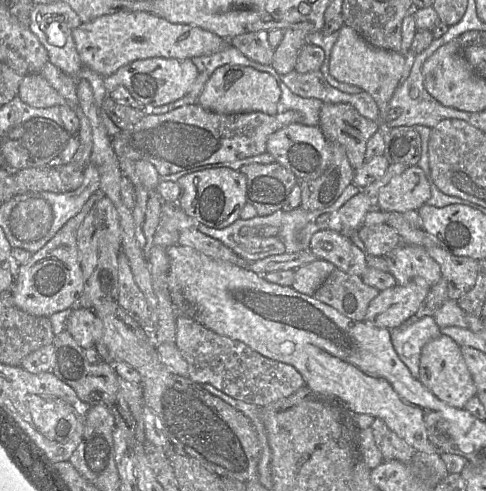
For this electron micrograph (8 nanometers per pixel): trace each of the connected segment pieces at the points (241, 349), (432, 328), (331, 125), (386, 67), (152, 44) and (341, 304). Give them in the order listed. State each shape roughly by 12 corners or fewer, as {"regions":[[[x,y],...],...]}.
{"regions":[[[178,314],[188,377],[261,408],[305,386],[291,365]],[[431,316],[391,330],[393,349],[414,378],[422,348],[440,335]],[[323,103],[319,128],[355,170],[378,130],[345,103]],[[343,25],[329,72],[360,87],[381,109],[404,57],[372,47]],[[124,11],[75,28],[83,67],[192,59],[230,44],[189,24]],[[335,268],[313,297],[364,321],[378,289]]]}

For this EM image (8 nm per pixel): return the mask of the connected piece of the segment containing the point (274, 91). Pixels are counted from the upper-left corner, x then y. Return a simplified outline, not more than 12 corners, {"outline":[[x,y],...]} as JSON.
{"outline":[[226,64],[197,104],[219,114],[278,114],[272,75]]}

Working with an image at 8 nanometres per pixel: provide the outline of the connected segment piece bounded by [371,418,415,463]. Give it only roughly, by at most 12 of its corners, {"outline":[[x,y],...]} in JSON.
{"outline":[[381,418],[371,429],[384,461],[413,461],[415,450]]}

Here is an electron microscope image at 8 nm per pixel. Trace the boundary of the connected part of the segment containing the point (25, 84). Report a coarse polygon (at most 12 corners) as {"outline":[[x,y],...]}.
{"outline":[[40,73],[23,77],[18,96],[35,108],[67,104]]}

